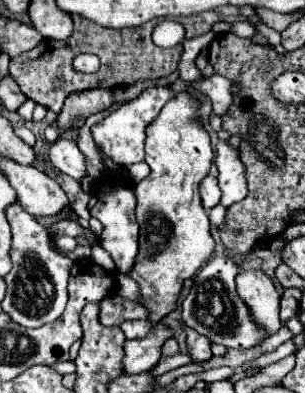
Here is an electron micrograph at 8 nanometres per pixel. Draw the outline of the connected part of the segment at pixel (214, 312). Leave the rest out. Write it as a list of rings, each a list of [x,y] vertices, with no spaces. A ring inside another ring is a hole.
[[[212,257],[194,277],[192,289],[182,303],[182,321],[198,331],[200,335],[208,337],[212,343],[220,343],[232,349],[248,349],[264,341],[264,331],[260,331],[250,315],[248,307],[236,293],[234,277],[238,275],[238,265],[230,257]]]

